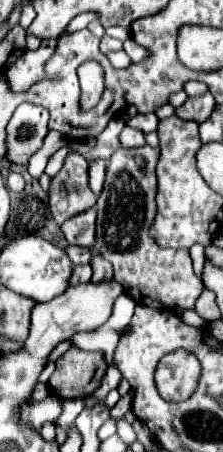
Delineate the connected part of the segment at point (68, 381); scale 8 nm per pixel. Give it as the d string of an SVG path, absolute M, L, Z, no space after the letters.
M72 347L56 361L56 371L48 385L64 399L84 399L100 387L106 369L108 365L102 353Z

